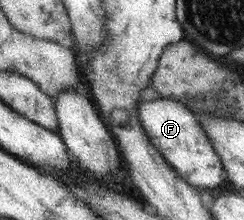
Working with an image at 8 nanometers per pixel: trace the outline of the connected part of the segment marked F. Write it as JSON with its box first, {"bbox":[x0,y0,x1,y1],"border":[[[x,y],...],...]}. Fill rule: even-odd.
{"bbox":[136,98,226,189],"border":[[[166,98],[140,100],[136,110],[147,137],[150,137],[152,144],[164,155],[168,165],[171,165],[188,185],[212,189],[222,183],[222,177],[226,177],[222,158],[216,152],[210,136],[194,110],[188,109],[182,101]]]}

